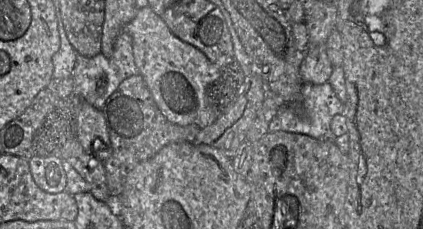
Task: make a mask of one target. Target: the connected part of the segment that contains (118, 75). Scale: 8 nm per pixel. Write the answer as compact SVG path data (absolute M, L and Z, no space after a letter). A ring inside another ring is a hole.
M123 31L115 41L114 53L110 58L105 57L102 53L94 57L85 57L78 53L72 75L74 80L73 95L102 110L106 100L117 90L121 82L136 74L140 74L140 72L134 60L132 37ZM98 86L104 86L104 93L97 92Z

